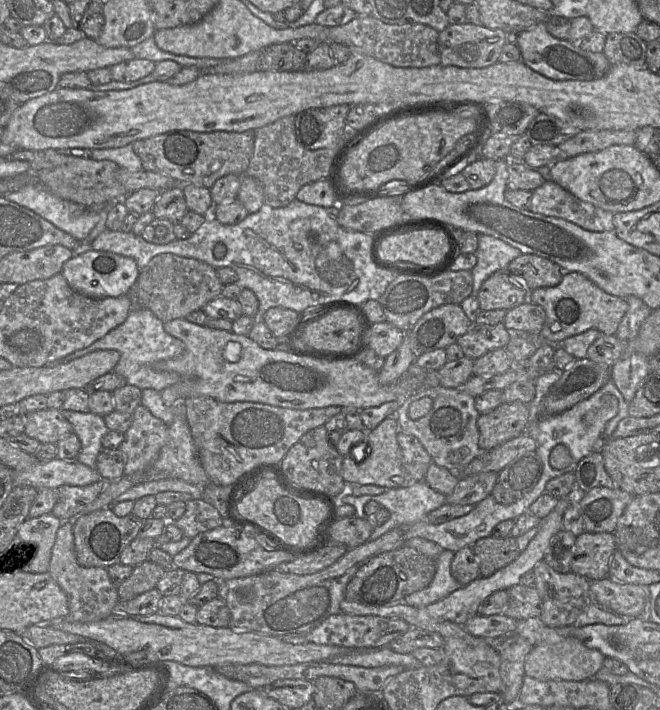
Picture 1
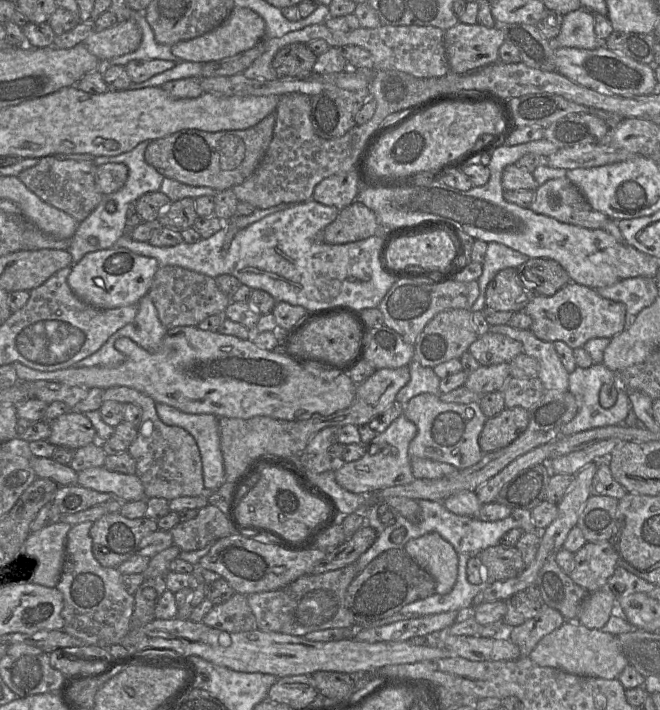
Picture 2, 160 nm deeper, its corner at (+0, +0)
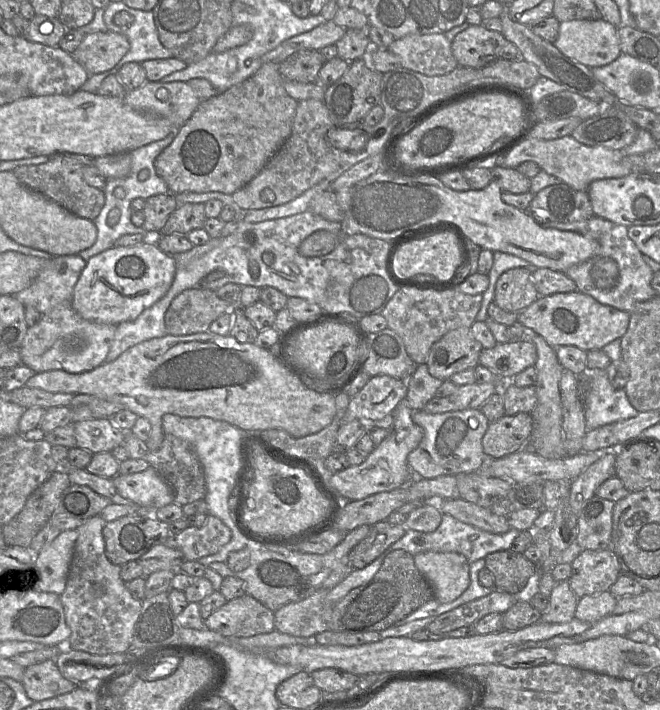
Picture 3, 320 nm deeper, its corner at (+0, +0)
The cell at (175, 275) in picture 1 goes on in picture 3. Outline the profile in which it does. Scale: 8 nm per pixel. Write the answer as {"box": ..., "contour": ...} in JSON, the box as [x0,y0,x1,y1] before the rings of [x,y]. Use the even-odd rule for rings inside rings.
{"box":[165,287,231,336],"contour":[[[201,287],[187,289],[172,300],[165,313],[165,327],[167,333],[174,336],[207,332],[211,323],[229,310],[231,306],[220,299],[215,291]]]}

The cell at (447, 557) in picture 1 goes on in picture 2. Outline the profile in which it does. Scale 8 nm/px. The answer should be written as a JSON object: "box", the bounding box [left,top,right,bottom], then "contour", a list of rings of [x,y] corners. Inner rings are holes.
{"box":[401,554,484,616],"contour":[[[458,554],[457,580],[448,594],[433,594],[422,600],[404,606],[401,613],[416,613],[414,615],[428,616],[443,612],[458,612],[461,616],[472,616],[474,598],[484,585],[474,585],[467,578],[467,562],[471,555]]]}

